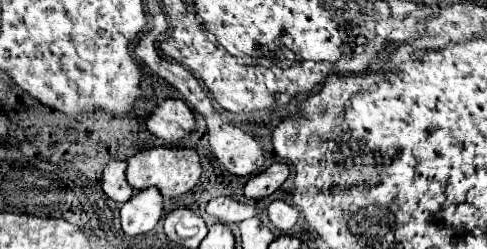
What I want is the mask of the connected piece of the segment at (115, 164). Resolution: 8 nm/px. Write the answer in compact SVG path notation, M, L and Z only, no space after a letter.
M111 160L109 166L105 166L101 188L111 200L119 204L127 202L133 196L133 188L125 180L125 162L123 160Z

